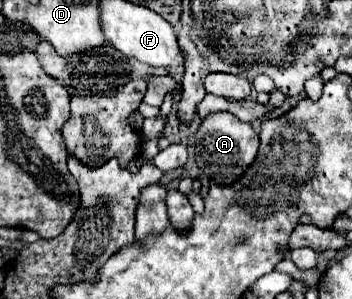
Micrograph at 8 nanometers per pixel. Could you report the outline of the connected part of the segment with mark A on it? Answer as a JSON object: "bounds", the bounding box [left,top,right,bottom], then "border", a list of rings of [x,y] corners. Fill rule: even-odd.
{"bounds":[195,111,259,185],"border":[[[221,111],[211,113],[207,119],[203,119],[199,131],[197,131],[197,145],[195,145],[195,161],[199,169],[217,185],[233,185],[245,169],[253,163],[259,149],[259,135],[253,129],[251,123],[239,121],[233,113]]]}

